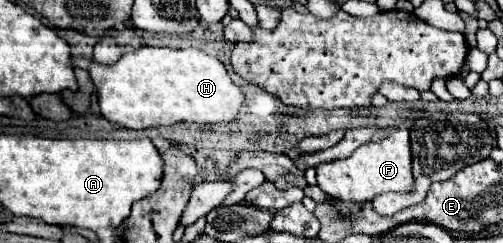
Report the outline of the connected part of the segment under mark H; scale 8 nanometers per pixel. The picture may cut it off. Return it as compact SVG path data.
M141 46L137 50L125 52L117 64L101 66L91 62L89 76L97 88L97 100L101 114L121 126L121 128L151 128L151 126L171 126L177 122L195 122L195 124L213 124L235 120L243 104L243 92L235 86L225 70L225 66L201 52L199 48L167 48L167 46Z

